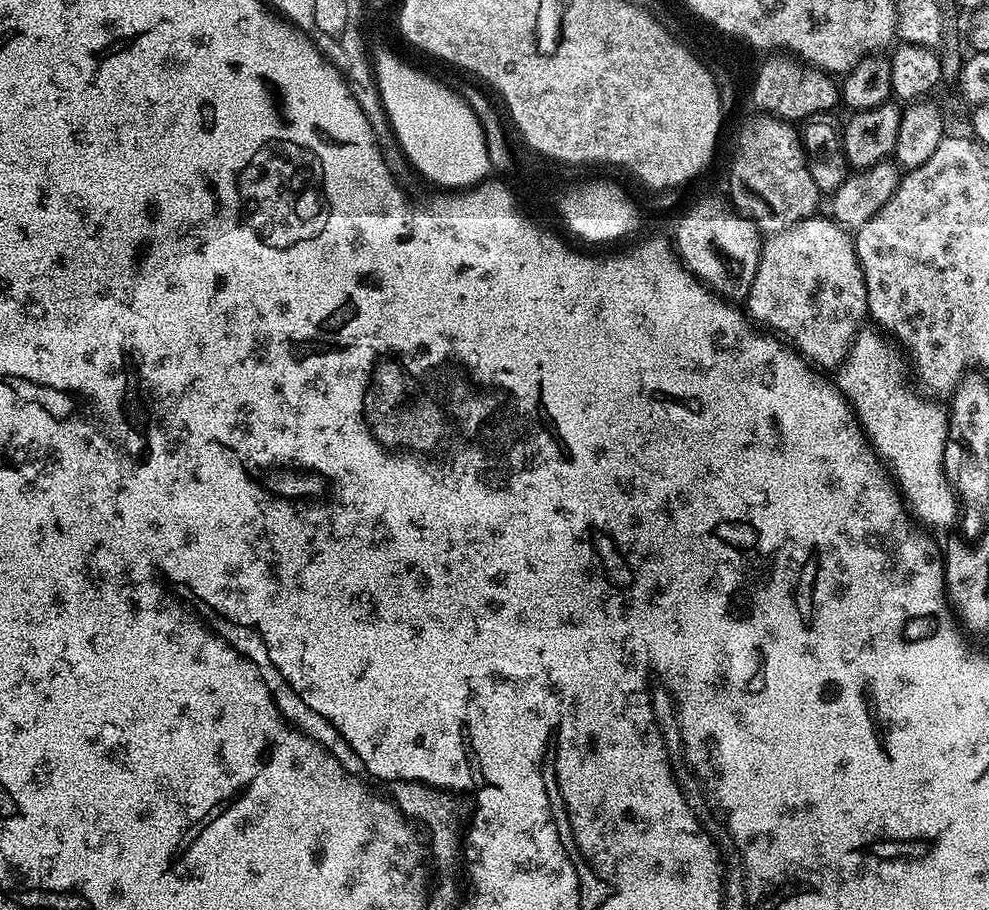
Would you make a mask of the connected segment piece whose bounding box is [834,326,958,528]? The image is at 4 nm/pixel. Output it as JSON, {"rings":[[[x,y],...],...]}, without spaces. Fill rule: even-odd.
{"rings":[[[861,327],[852,340],[850,350],[838,369],[840,377],[835,377],[834,382],[841,394],[848,400],[848,403],[852,405],[856,417],[860,419],[860,424],[864,428],[865,436],[872,441],[873,448],[890,469],[897,485],[906,492],[908,488],[909,493],[907,492],[907,495],[909,497],[912,495],[916,499],[921,514],[930,523],[937,524],[940,528],[954,523],[955,520],[957,523],[958,497],[948,479],[948,475],[944,472],[944,451],[948,441],[949,409],[945,405],[943,408],[942,405],[935,404],[934,401],[927,400],[924,396],[919,396],[912,389],[912,384],[908,381],[909,361],[902,351],[901,345],[895,339],[885,335],[883,331],[877,330],[875,327],[872,327],[873,329],[868,327]]]}

